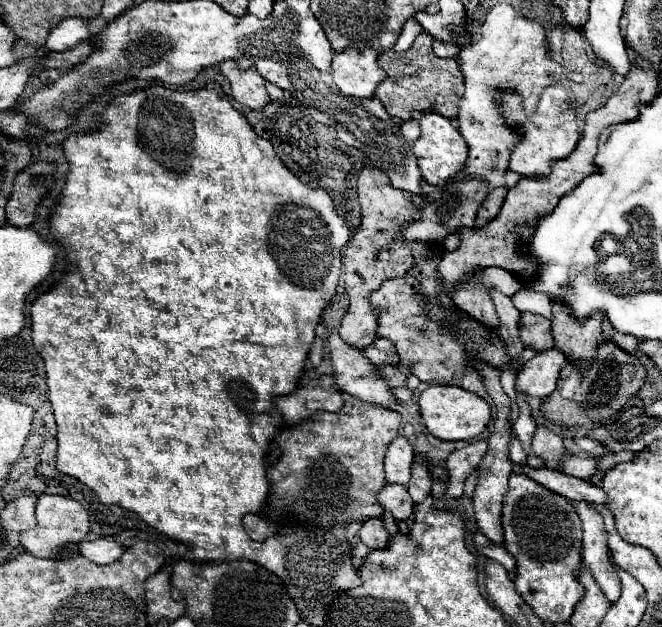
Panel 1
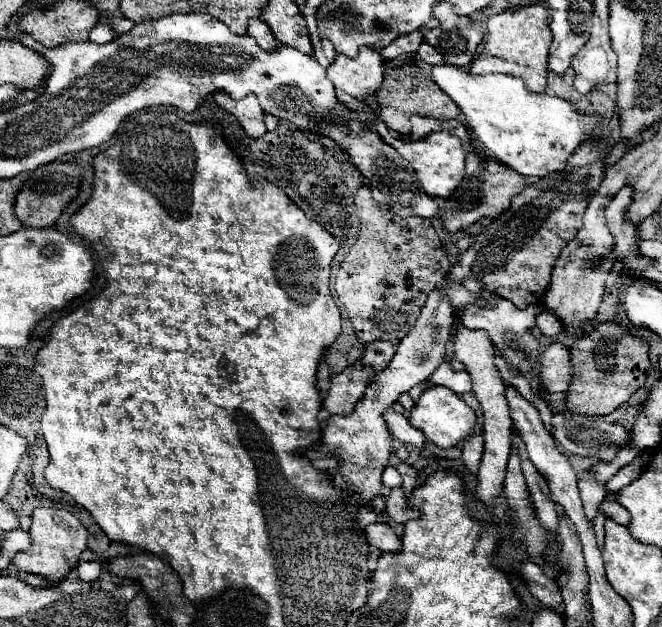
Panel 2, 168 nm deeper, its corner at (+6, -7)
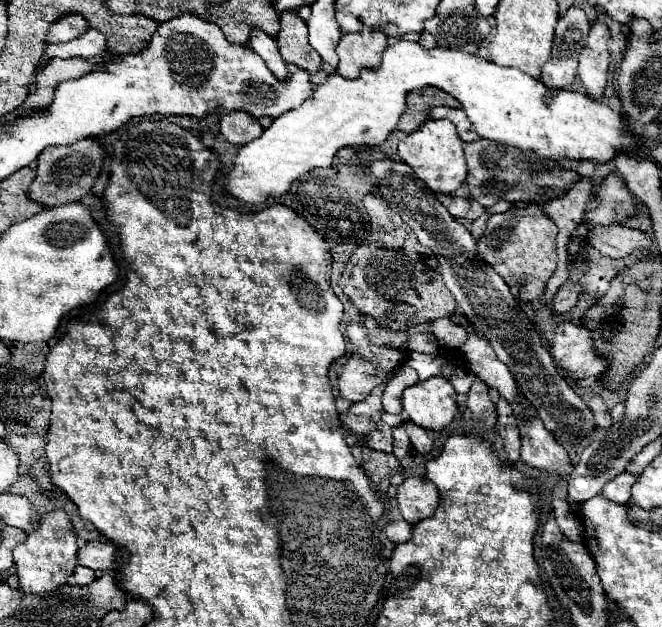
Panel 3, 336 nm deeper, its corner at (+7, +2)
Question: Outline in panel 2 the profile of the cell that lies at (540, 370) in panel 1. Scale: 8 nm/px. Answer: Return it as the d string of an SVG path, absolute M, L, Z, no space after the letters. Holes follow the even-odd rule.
M551 343L541 355L541 381L547 393L567 391L573 379L573 363L571 351L565 343Z

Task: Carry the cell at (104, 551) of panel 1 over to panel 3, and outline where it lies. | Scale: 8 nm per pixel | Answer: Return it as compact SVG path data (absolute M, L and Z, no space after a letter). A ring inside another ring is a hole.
M78 566L78 568L74 570L74 582L76 582L76 584L88 584L88 582L92 582L96 576L98 576L98 574L96 574L92 568L86 568L86 566Z

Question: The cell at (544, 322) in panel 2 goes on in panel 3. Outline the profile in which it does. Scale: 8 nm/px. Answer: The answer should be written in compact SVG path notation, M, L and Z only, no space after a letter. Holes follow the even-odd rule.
M564 284L560 286L560 290L556 292L554 300L552 300L552 310L554 314L564 314L564 312L570 312L576 302L578 302L578 296L582 294L582 286L580 284Z

